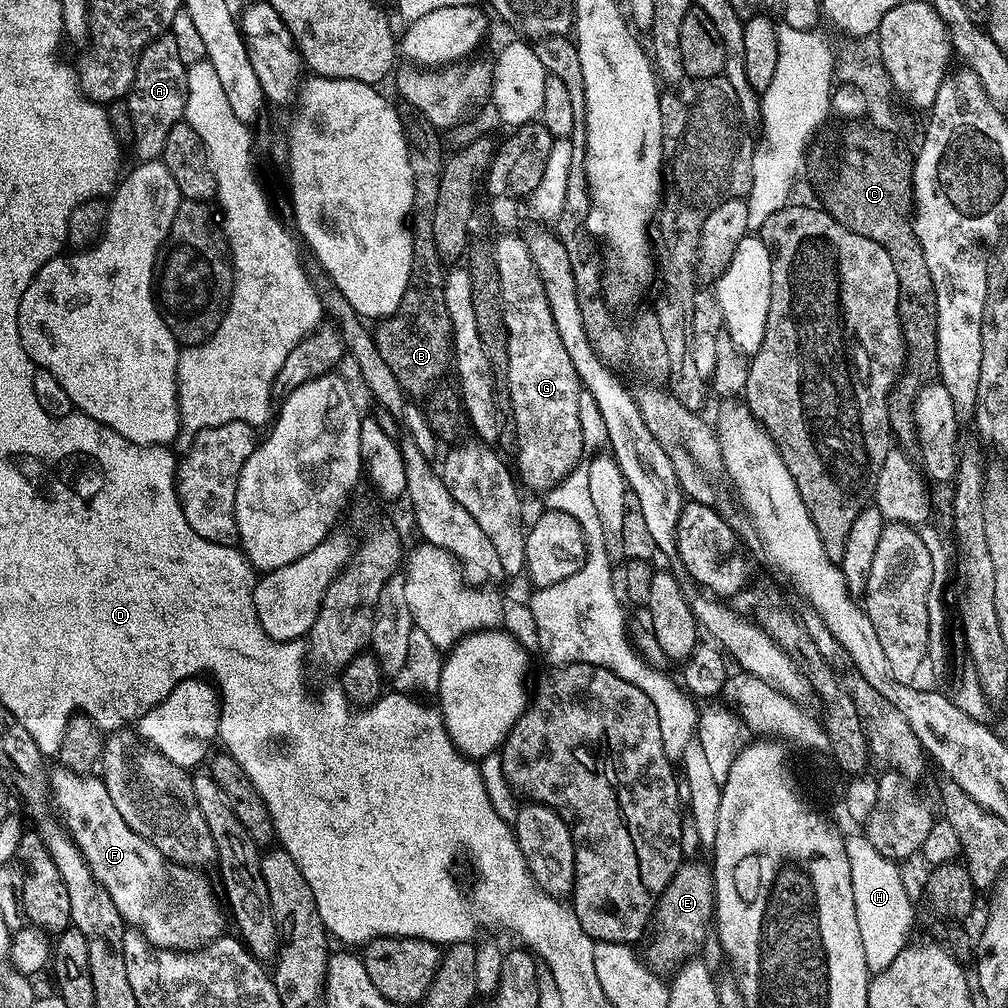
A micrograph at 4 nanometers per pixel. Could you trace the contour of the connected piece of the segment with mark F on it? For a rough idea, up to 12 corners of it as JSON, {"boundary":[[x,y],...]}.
{"boundary":[[50,772],[51,807],[125,925],[198,952],[225,909],[196,866],[126,826],[99,775]]}

